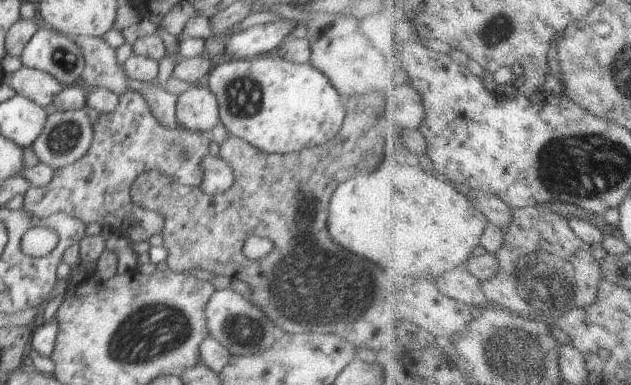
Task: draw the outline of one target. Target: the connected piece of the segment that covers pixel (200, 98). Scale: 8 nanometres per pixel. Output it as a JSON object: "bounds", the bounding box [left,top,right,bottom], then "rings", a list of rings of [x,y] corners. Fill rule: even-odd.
{"bounds":[176,83,220,134],"rings":[[[206,83],[190,85],[178,96],[176,122],[186,129],[208,134],[220,123],[217,97]]]}

